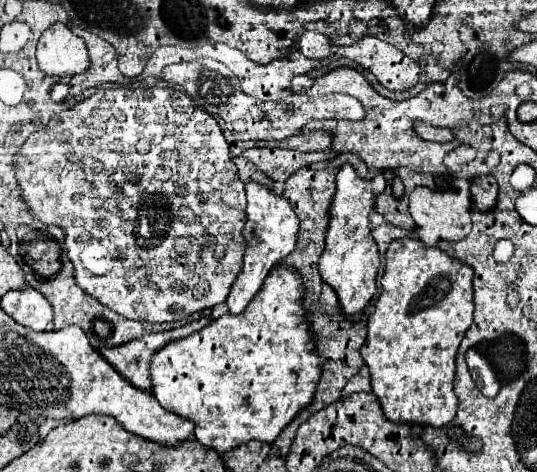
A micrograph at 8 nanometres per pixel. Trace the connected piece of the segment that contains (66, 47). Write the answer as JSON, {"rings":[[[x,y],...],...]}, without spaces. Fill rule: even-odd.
{"rings":[[[65,22],[51,24],[39,38],[37,62],[45,74],[75,76],[91,68],[85,42]]]}

